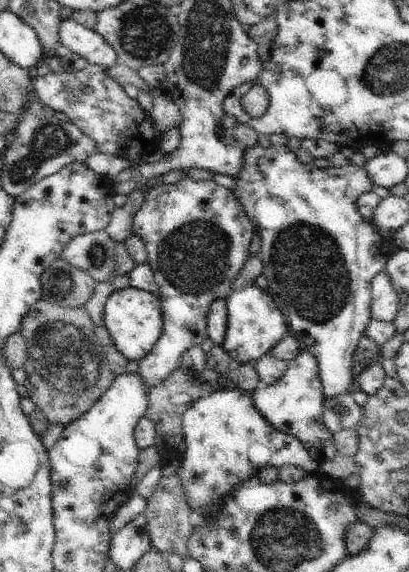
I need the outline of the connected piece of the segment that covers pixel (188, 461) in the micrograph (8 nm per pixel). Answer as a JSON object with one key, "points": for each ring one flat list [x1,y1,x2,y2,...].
{"points":[[239,388,234,390,216,391,211,395,201,397,195,401,182,416,183,443,181,449,180,476,183,490,190,509,193,526,199,527,204,517,211,517,224,501,232,496,232,491,243,481,255,477,260,468,266,466,281,468,291,465,302,468,307,472,318,473,321,464,309,454,299,439,293,435,278,431,270,425,255,408,251,392,243,392]]}

